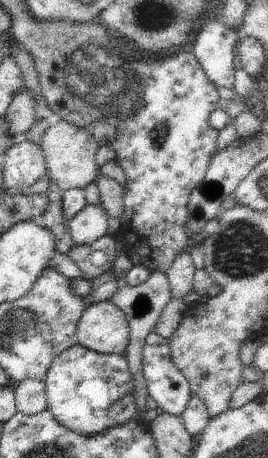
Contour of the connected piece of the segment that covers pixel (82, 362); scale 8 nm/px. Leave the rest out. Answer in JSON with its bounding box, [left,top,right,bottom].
[45,344,138,435]

